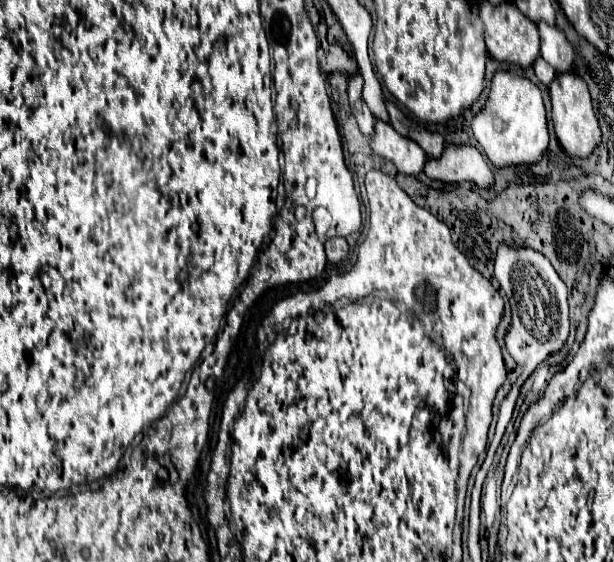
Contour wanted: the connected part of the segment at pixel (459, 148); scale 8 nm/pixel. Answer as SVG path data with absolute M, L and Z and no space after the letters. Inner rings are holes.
M447 145L441 159L425 163L425 175L445 183L471 181L477 187L491 187L493 173L487 161L473 145Z

